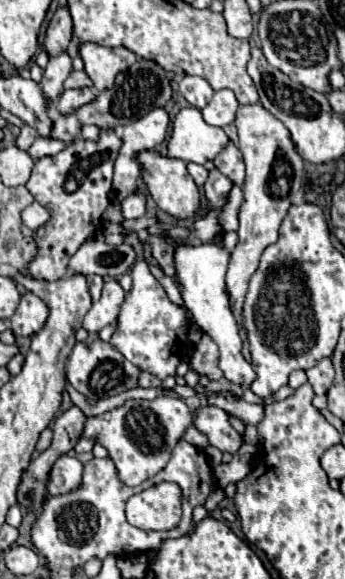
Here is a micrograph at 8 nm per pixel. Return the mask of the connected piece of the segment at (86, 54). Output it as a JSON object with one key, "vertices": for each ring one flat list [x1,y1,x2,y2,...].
{"vertices":[[80,43,80,57,84,61,84,73,92,79,98,91,110,89,120,71,136,63,136,55,126,47,102,47]]}

